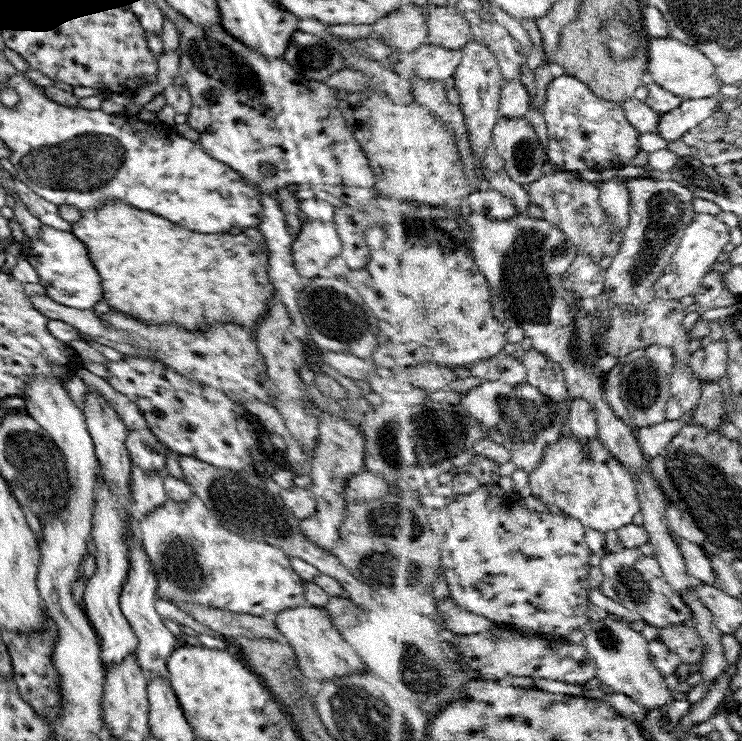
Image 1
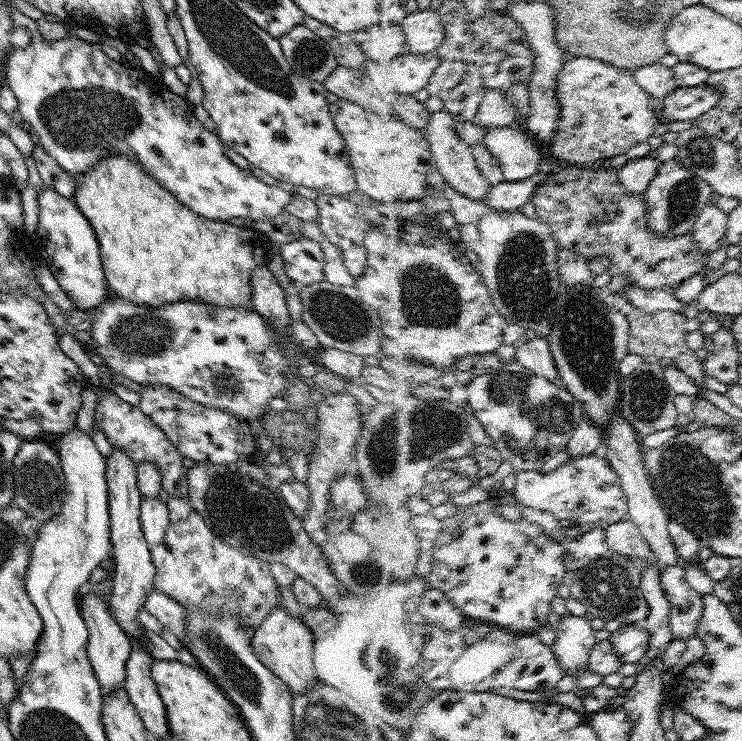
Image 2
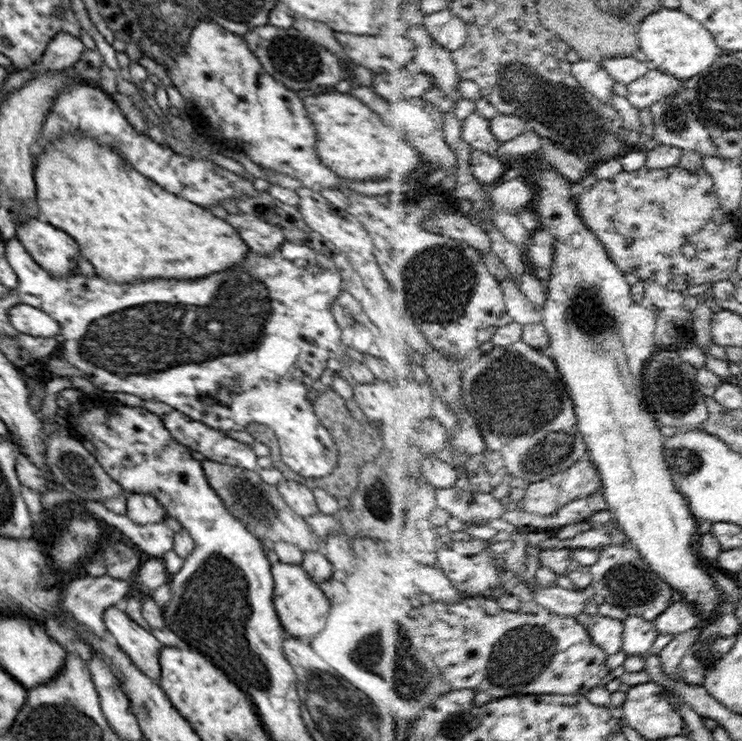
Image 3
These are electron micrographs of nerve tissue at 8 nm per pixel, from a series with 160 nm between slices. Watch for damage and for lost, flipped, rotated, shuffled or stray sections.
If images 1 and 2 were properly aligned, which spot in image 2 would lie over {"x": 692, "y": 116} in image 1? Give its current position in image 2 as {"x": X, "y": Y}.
{"x": 721, "y": 87}

